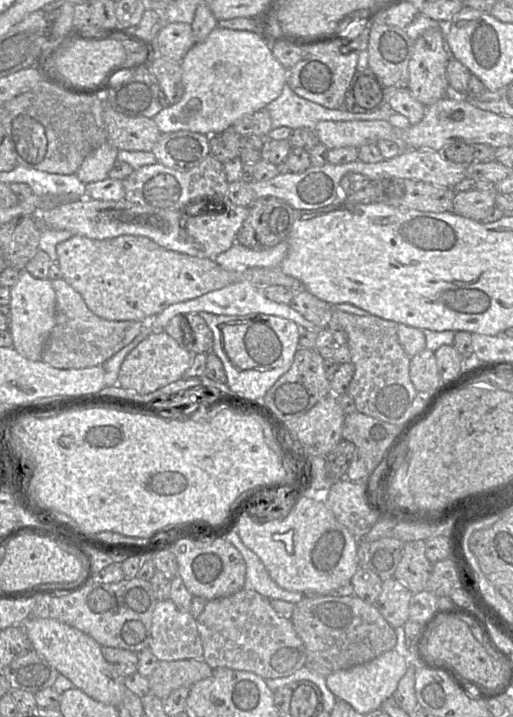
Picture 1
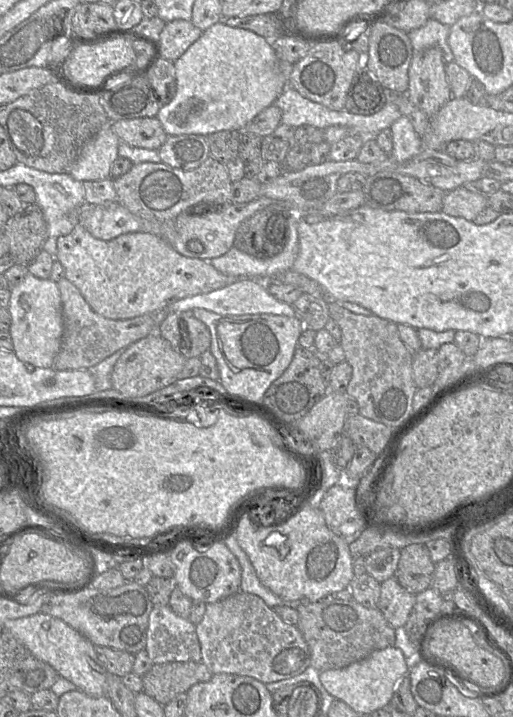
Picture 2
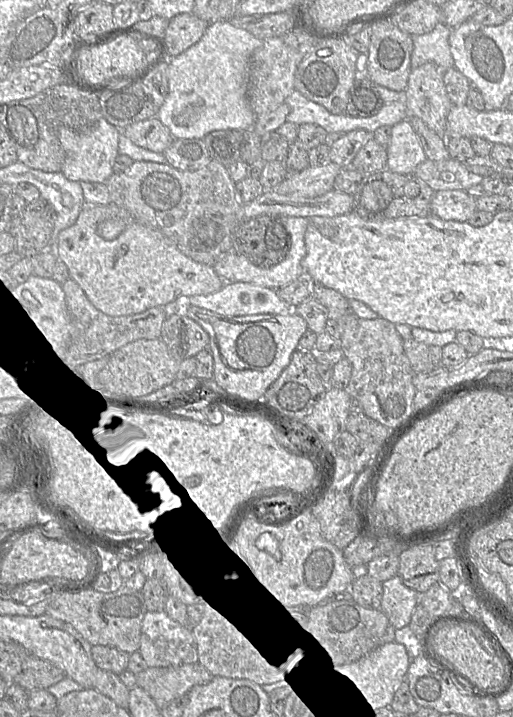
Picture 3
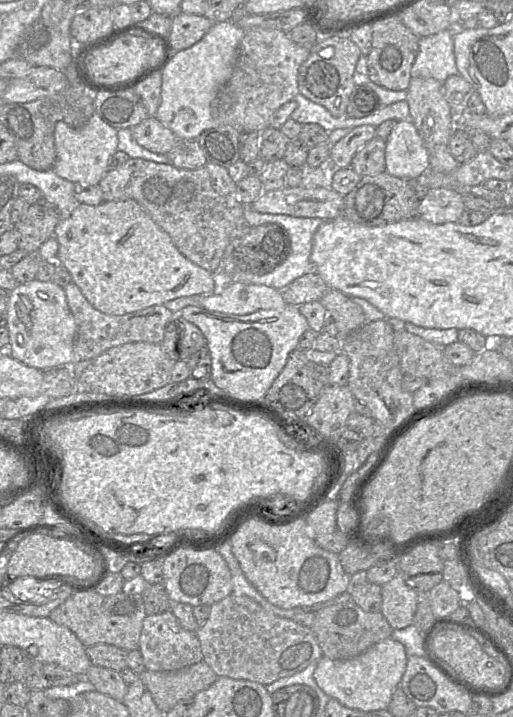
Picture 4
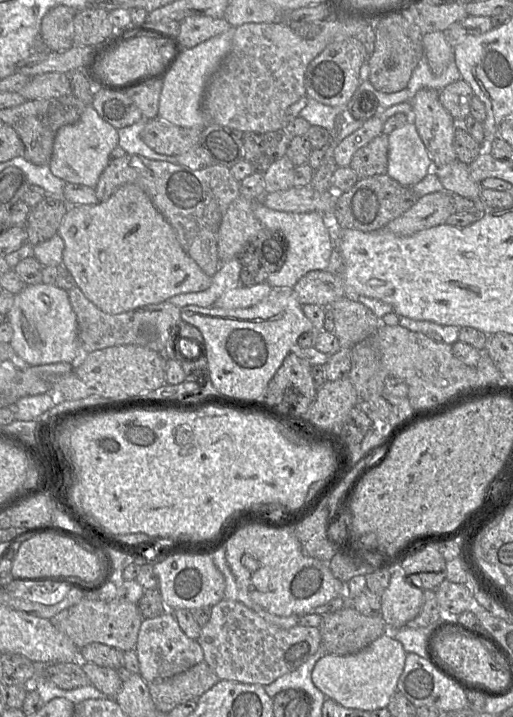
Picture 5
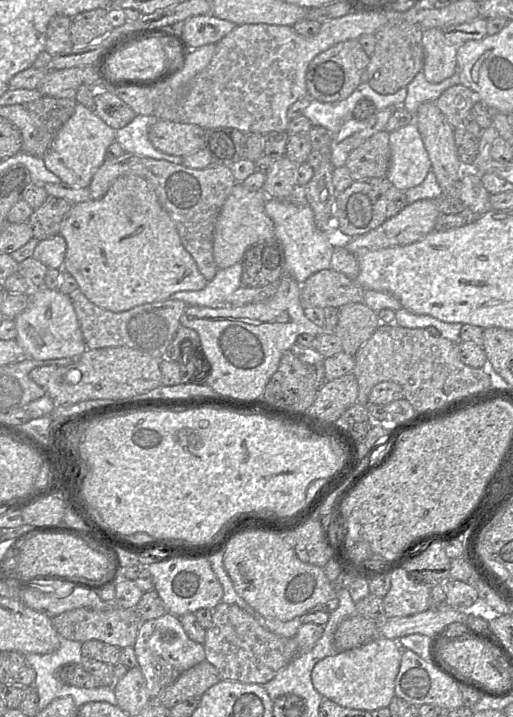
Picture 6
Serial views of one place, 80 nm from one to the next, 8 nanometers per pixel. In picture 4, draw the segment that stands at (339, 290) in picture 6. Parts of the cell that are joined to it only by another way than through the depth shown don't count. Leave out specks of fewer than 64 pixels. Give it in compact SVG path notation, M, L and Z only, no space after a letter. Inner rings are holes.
M311 272L293 280L281 293L287 305L299 306L319 301L328 289L324 280L316 272Z

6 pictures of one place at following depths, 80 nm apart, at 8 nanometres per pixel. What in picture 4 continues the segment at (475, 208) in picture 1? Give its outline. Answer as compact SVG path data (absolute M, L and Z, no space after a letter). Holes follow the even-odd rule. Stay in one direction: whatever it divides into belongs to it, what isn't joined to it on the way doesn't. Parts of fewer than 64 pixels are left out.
M434 188L419 205L418 217L433 224L457 223L465 210L461 192Z

